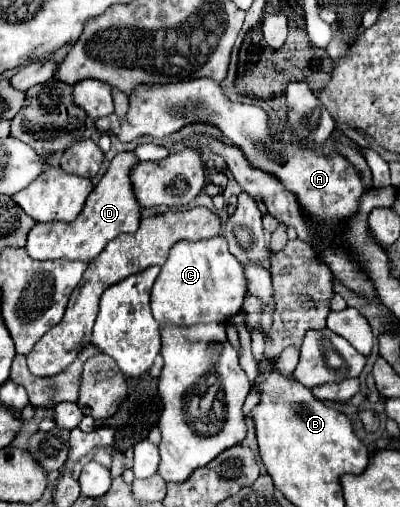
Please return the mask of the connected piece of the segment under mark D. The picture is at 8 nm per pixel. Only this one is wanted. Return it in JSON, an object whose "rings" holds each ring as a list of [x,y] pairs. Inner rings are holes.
{"rings":[[[121,152],[117,154],[99,184],[93,188],[93,192],[87,196],[87,202],[83,206],[83,212],[73,222],[47,222],[37,224],[31,228],[27,236],[25,250],[35,260],[79,260],[79,262],[91,262],[95,256],[101,254],[101,250],[107,246],[109,240],[113,240],[119,234],[135,234],[139,220],[141,220],[141,206],[135,200],[129,170],[139,160],[133,152]]]}

